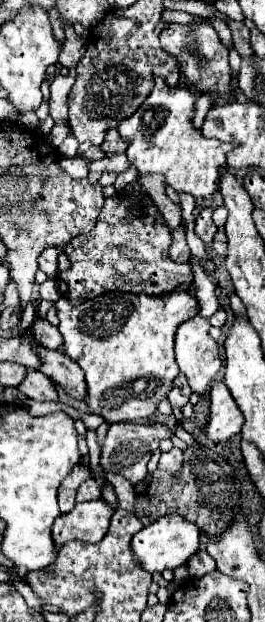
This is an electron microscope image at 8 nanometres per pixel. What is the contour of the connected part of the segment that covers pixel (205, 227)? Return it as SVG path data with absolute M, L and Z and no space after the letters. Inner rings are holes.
M203 208L201 214L199 214L199 218L195 220L195 234L197 234L205 244L213 242L215 234L217 234L217 226L215 226L213 220L211 220L211 212L213 212L213 208Z

